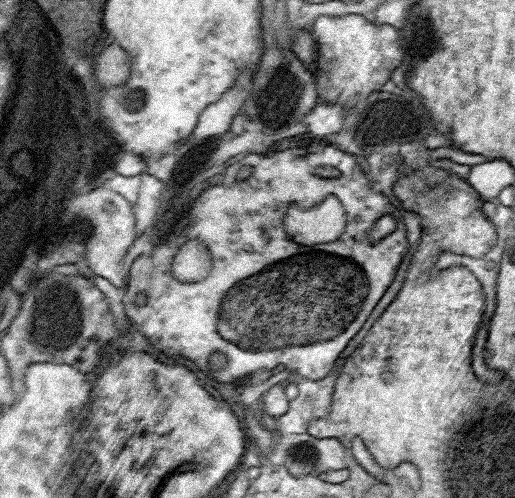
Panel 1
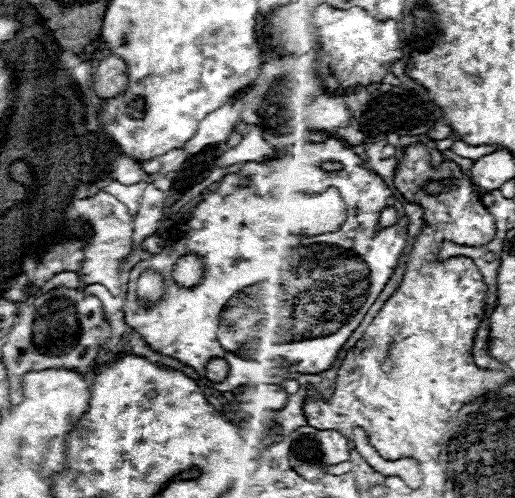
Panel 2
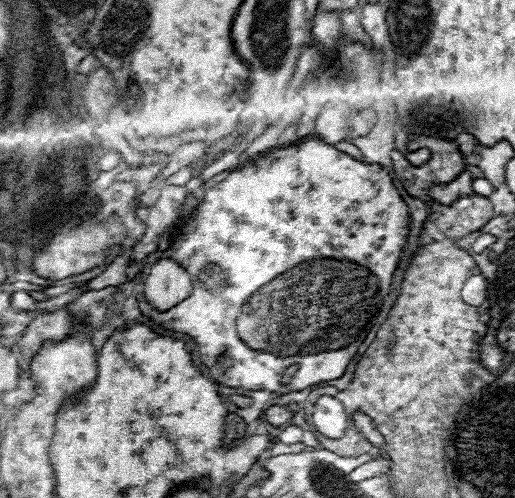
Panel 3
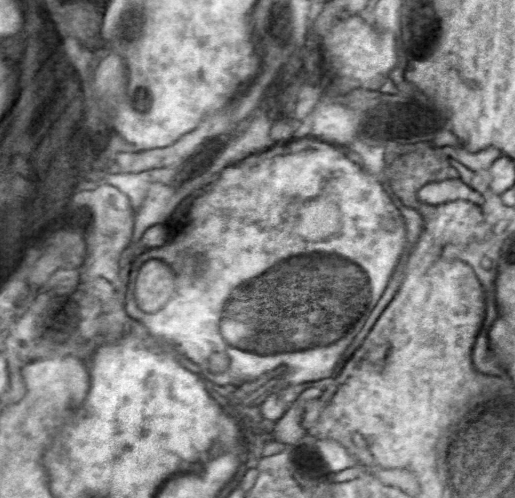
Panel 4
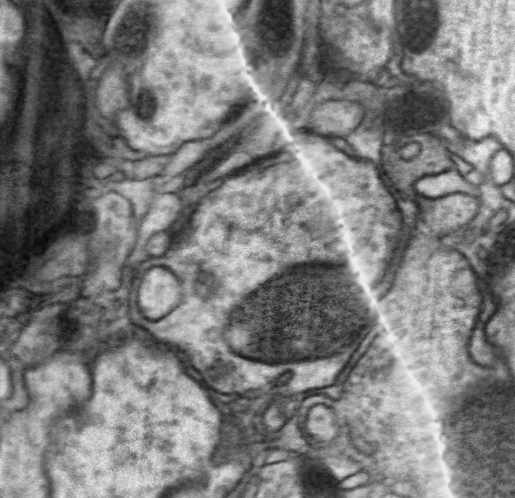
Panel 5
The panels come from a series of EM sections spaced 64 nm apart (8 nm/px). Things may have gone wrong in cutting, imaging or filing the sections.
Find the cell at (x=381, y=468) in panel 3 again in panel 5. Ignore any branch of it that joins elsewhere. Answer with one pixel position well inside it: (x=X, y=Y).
(x=359, y=479)

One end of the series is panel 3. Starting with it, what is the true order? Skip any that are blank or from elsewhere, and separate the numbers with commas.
3, 5, 4, 2, 1

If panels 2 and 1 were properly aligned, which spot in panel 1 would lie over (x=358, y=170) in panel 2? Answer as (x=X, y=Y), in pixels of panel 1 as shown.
(x=357, y=178)

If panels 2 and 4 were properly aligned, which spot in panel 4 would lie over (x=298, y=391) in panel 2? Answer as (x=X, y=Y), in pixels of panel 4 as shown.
(x=297, y=399)

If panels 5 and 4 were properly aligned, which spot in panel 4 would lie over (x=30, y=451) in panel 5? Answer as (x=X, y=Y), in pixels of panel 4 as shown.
(x=27, y=444)

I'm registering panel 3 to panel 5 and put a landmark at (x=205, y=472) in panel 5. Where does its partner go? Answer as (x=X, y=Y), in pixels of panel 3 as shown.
(x=211, y=464)

